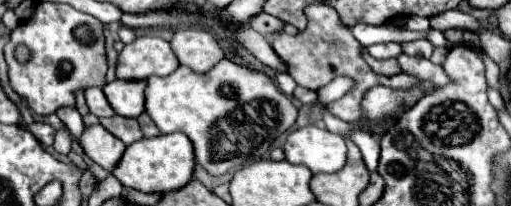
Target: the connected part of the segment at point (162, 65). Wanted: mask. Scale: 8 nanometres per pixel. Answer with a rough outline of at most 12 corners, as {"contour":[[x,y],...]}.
{"contour":[[137,37],[119,53],[119,79],[165,77],[171,43]]}

